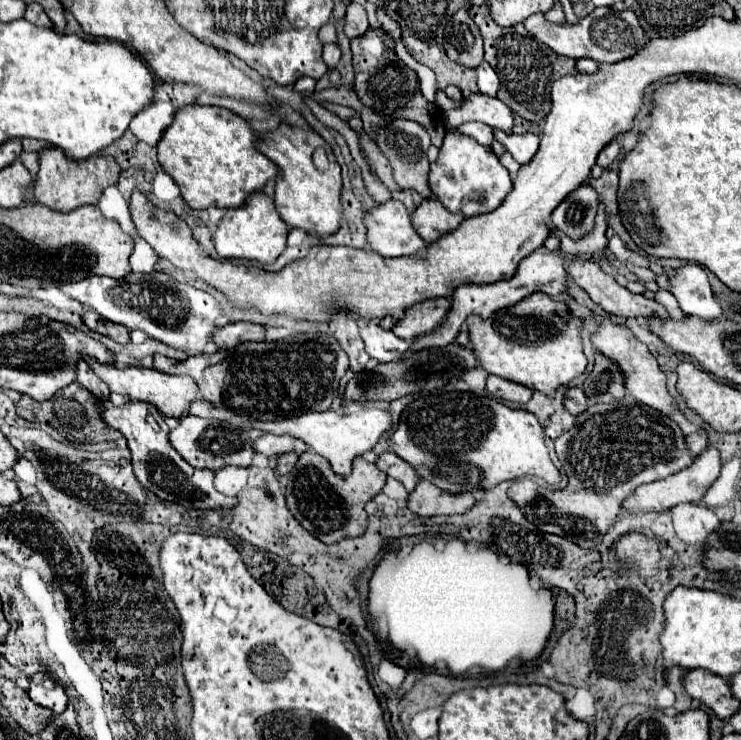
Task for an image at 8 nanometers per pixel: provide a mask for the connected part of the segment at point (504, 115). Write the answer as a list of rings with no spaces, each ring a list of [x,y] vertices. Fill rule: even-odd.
[[[485,94],[469,96],[461,108],[445,112],[447,128],[457,128],[463,122],[471,122],[471,120],[479,120],[493,128],[501,128],[509,132],[515,126],[515,112],[509,106],[505,106],[501,100]]]

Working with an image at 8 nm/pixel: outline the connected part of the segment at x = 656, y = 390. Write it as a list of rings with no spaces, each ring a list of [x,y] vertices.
[[[597,316],[597,322],[599,322],[599,332],[591,338],[593,346],[621,366],[629,394],[635,400],[639,400],[639,402],[643,402],[643,404],[647,404],[647,406],[663,412],[663,414],[677,412],[679,404],[667,390],[667,376],[665,376],[665,372],[661,372],[655,356],[649,352],[649,348],[645,344],[641,344],[627,326],[613,324],[609,318],[601,318],[601,316]]]

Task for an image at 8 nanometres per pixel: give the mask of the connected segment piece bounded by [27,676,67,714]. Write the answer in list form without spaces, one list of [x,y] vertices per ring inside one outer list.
[[[33,676],[31,678],[31,686],[29,686],[29,696],[35,704],[41,704],[43,708],[49,708],[53,710],[55,714],[61,714],[65,708],[67,708],[67,694],[65,694],[65,688],[55,684],[53,688],[43,688],[39,684],[39,678],[41,676]]]

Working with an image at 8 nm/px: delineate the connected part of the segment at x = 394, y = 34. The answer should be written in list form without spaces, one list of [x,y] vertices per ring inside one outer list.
[[[377,8],[376,15],[383,29],[393,40],[401,38],[402,30],[397,21],[393,20],[383,9]]]

